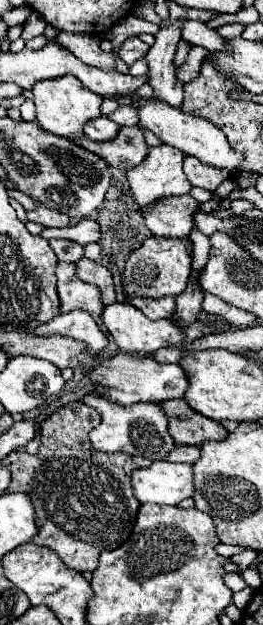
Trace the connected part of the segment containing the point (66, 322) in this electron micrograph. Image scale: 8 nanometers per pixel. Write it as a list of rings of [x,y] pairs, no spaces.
[[[71,311],[67,315],[57,315],[55,319],[29,331],[35,331],[35,335],[63,335],[81,341],[87,345],[89,355],[97,355],[107,345],[107,335],[85,311]]]

